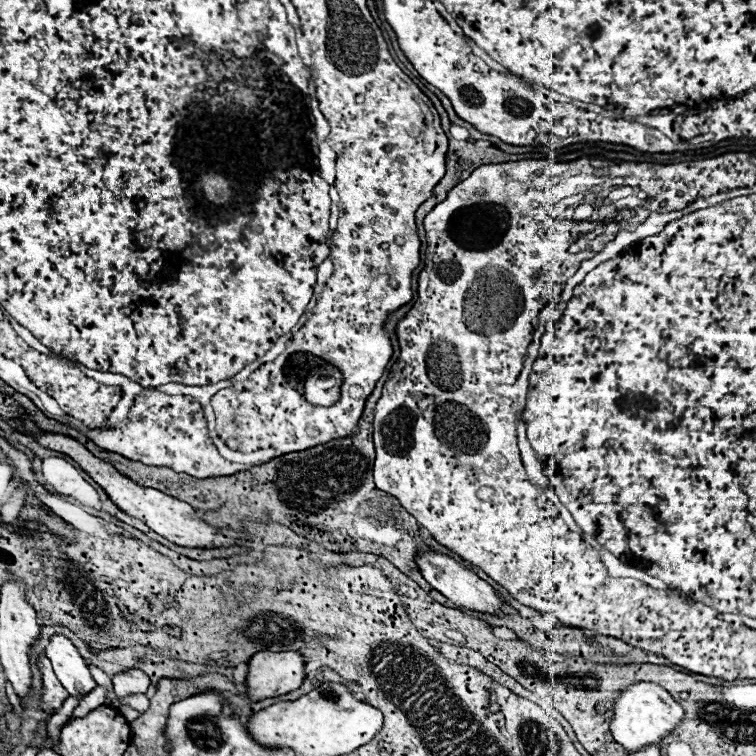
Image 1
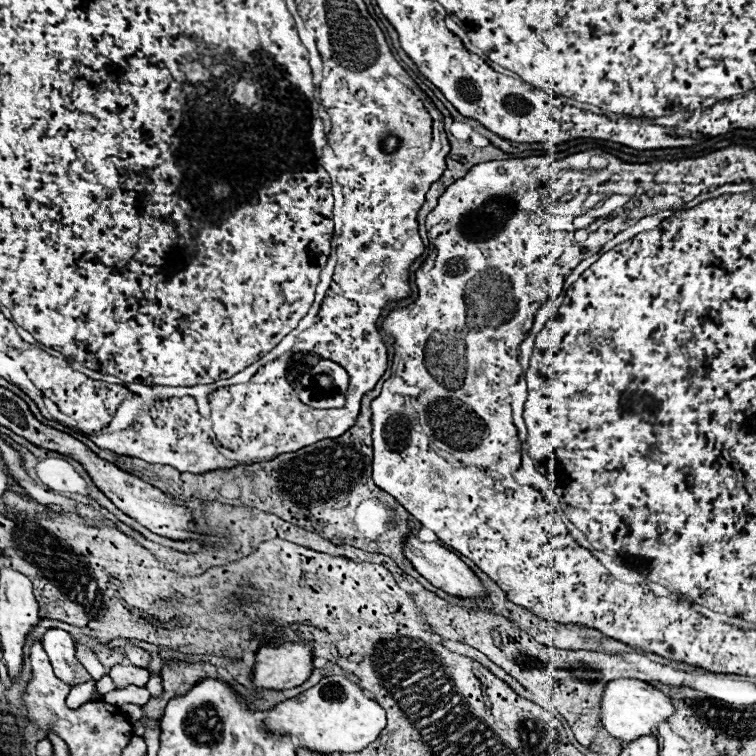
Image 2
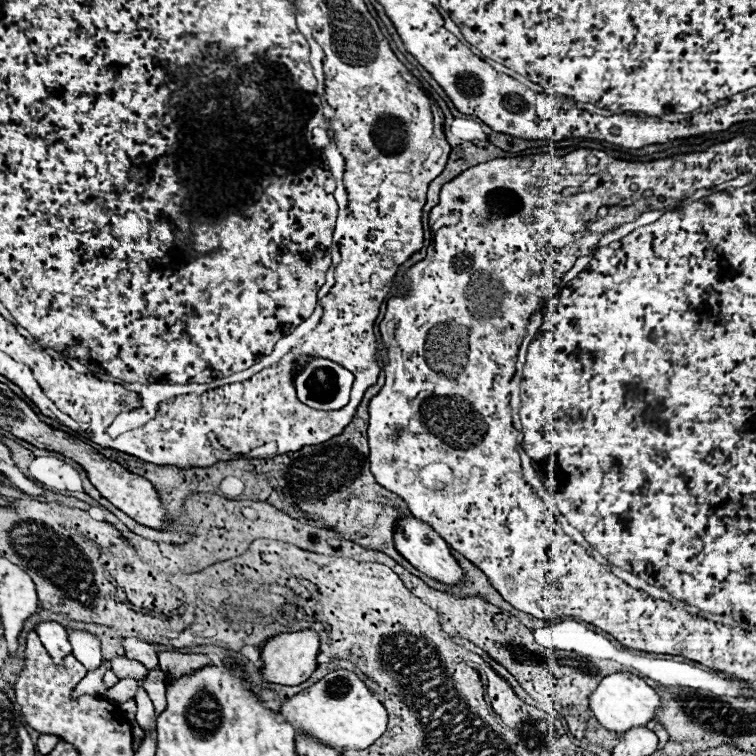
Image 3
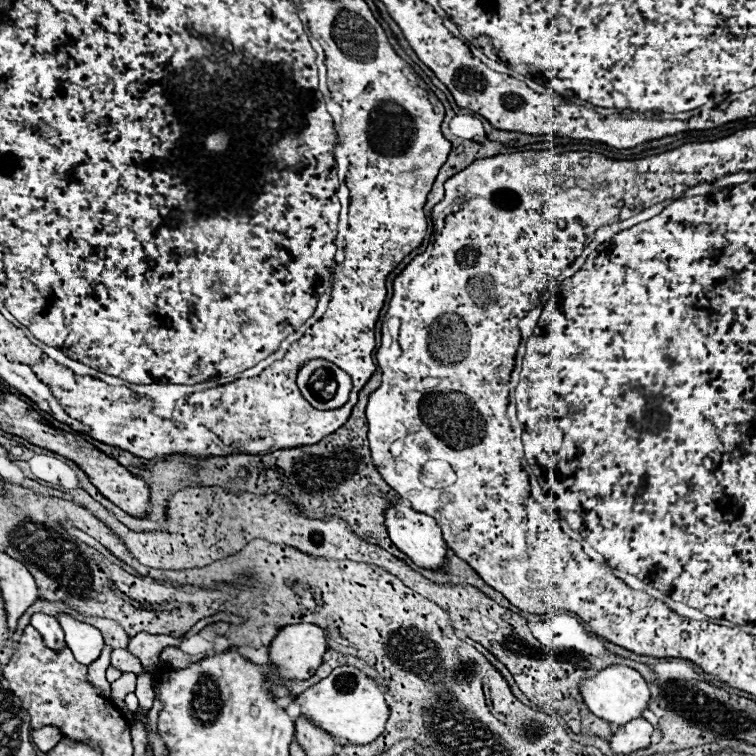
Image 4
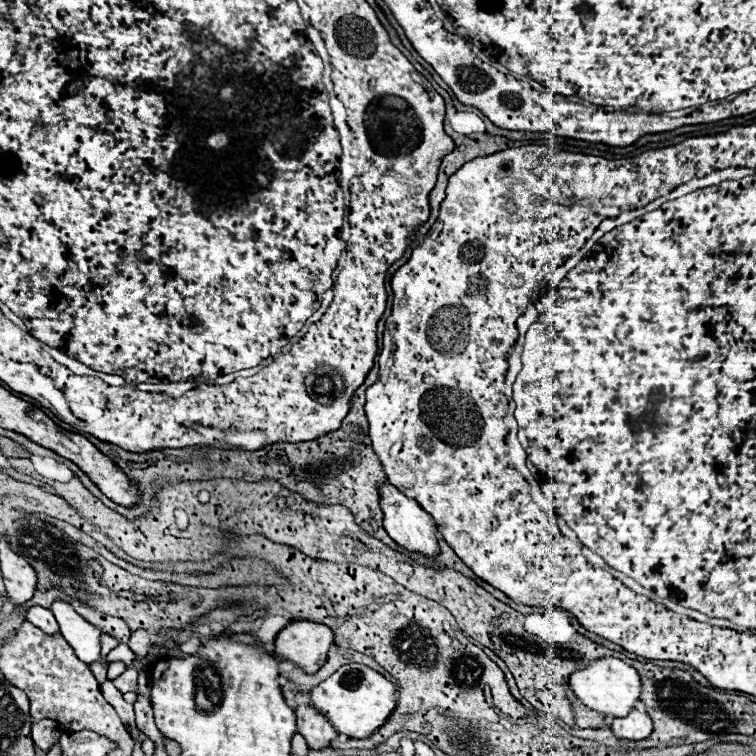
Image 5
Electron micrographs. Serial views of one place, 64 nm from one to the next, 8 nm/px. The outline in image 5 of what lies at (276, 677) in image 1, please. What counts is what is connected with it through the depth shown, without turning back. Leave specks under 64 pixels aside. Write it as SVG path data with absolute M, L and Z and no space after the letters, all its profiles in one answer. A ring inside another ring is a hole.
M296 620L276 636L274 654L280 660L290 660L312 674L326 662L332 644L334 632L326 624Z

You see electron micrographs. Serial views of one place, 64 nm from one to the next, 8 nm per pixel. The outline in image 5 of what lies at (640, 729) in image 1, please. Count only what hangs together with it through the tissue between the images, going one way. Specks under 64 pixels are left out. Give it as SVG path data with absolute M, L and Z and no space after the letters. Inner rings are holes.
M598 658L592 664L588 664L582 670L576 670L570 674L570 690L592 710L600 712L600 714L608 714L608 716L626 716L636 700L640 700L640 676L638 672L624 664L618 658Z

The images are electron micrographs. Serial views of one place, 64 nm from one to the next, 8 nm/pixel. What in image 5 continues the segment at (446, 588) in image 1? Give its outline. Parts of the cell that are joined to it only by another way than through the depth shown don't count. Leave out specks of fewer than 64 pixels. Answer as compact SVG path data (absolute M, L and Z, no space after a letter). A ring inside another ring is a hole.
M384 480L378 484L378 492L380 492L380 508L384 512L384 528L390 534L392 540L398 542L398 546L410 550L410 552L418 552L426 558L432 558L434 554L438 554L438 528L432 522L430 514L424 512L420 508L420 504L408 496L404 496L400 490L396 490L396 486L390 484L390 480Z

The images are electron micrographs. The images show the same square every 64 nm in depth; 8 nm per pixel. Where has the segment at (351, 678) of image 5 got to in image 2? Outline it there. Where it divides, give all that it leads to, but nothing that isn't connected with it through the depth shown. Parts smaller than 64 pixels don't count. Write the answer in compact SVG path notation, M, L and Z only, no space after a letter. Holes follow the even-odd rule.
M326 676L310 690L280 702L266 712L266 722L272 732L286 732L296 746L310 748L314 752L360 752L372 740L380 736L386 726L386 712L380 704L354 684L348 676Z

